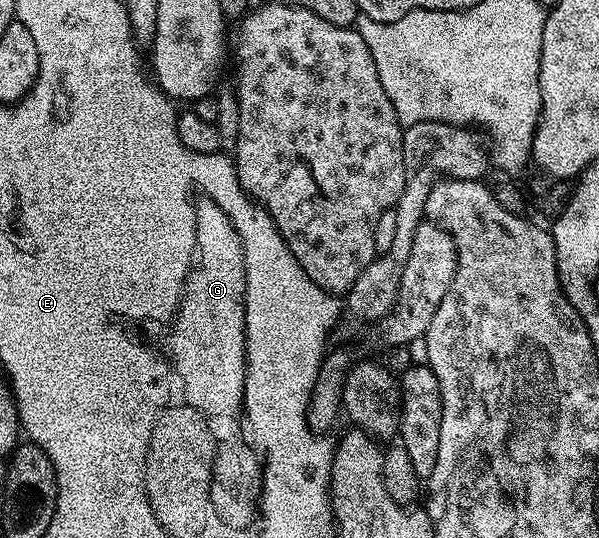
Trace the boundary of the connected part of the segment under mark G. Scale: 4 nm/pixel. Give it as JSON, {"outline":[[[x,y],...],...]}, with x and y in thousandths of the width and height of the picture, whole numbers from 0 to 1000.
{"outline":[[[354,372],[334,374],[326,379],[322,411],[322,454],[332,459],[332,483],[329,476],[329,494],[321,496],[312,515],[299,576],[284,604],[275,662],[297,712],[299,706],[306,712],[314,753],[347,777],[356,770],[399,773],[412,701],[409,472],[402,442],[376,390]]]}

